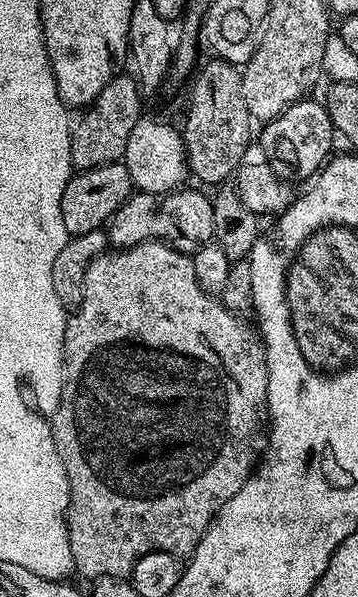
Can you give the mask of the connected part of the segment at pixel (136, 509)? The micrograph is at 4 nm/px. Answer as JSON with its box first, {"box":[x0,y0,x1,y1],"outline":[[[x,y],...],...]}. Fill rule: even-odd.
{"box":[53,241,269,579],"outline":[[[144,241],[129,249],[100,253],[87,267],[85,294],[77,313],[65,322],[65,363],[61,378],[61,398],[53,413],[53,438],[69,484],[69,542],[74,570],[88,579],[129,574],[139,558],[156,549],[178,555],[192,554],[217,512],[253,476],[269,448],[269,400],[267,363],[260,332],[239,313],[232,313],[214,294],[199,287],[190,254],[181,253],[164,241]]]}

